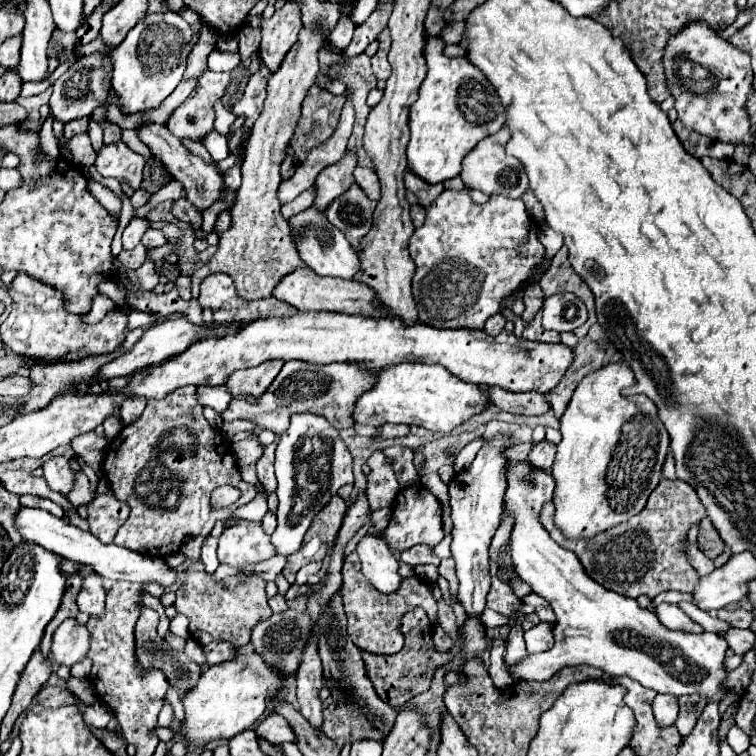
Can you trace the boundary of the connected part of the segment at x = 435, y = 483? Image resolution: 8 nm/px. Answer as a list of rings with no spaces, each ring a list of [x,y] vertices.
[[[425,474],[421,478],[421,484],[441,500],[441,504],[443,504],[443,530],[445,530],[445,534],[449,534],[451,532],[451,518],[449,518],[449,490],[447,490],[447,484],[441,482],[439,474]]]

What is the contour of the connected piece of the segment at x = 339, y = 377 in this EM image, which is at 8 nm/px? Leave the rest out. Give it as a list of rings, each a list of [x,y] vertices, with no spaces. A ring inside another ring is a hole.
[[[289,360],[281,368],[279,376],[273,380],[269,390],[257,400],[257,402],[247,402],[245,398],[231,400],[229,408],[221,414],[223,422],[233,422],[233,420],[251,420],[259,424],[265,430],[275,432],[281,436],[287,430],[289,416],[293,412],[311,412],[327,418],[333,428],[351,428],[353,422],[353,406],[357,404],[357,398],[365,394],[373,386],[373,372],[361,368],[361,366],[349,366],[349,364],[309,364],[301,360]]]

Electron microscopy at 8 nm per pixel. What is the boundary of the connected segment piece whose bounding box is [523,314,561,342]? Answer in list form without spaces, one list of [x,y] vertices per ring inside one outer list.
[[[541,314],[535,316],[535,320],[531,320],[523,332],[525,340],[535,340],[535,342],[561,342],[559,334],[553,330],[545,330],[541,326]]]

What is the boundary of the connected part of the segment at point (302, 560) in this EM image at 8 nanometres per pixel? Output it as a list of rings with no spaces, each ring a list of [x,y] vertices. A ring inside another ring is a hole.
[[[335,494],[331,498],[331,502],[323,510],[317,512],[317,518],[313,518],[313,522],[305,534],[303,548],[297,554],[291,554],[283,568],[283,576],[287,578],[289,584],[295,584],[295,574],[301,566],[325,558],[325,554],[331,550],[331,546],[337,538],[345,510],[347,510],[347,506],[345,506],[343,498]]]

